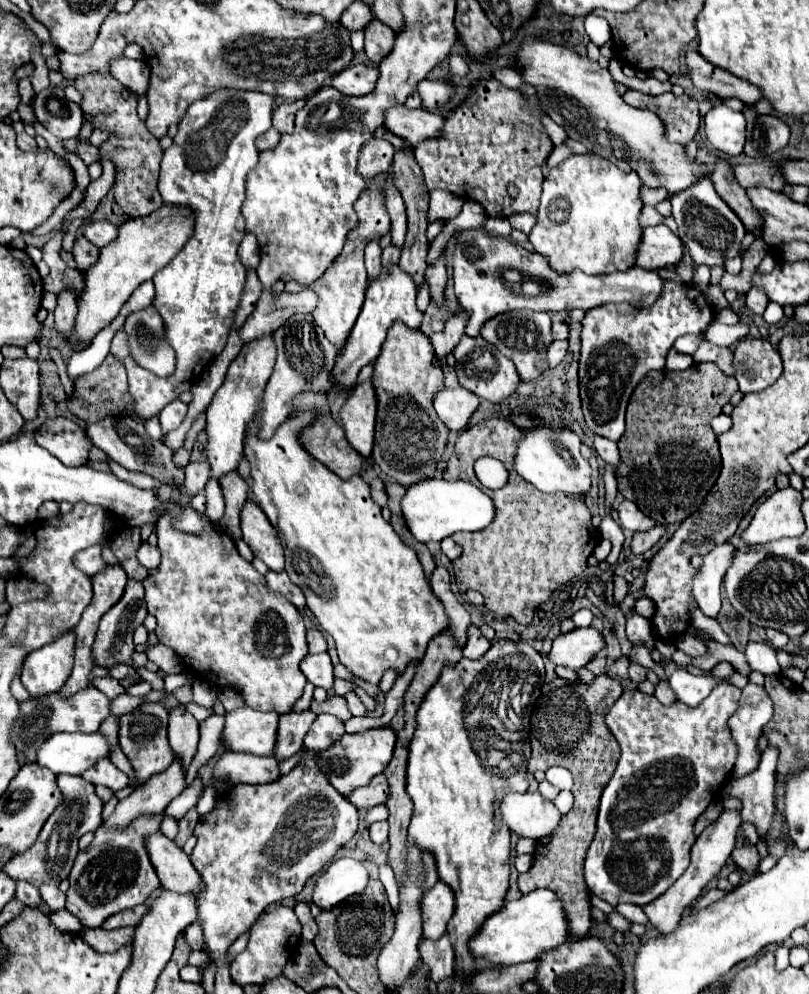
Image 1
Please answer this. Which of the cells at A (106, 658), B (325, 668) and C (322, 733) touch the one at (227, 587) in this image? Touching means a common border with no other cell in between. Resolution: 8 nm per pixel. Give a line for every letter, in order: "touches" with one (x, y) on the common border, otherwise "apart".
A: touches (143, 598)
B: touches (301, 670)
C: apart

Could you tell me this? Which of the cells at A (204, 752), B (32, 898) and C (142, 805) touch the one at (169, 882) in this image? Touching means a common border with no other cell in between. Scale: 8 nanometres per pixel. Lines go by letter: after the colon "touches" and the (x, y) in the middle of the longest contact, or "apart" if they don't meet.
A: apart
B: apart
C: apart

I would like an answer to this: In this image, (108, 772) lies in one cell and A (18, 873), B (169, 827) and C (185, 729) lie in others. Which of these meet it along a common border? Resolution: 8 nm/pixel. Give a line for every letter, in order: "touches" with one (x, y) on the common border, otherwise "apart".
A: touches (87, 781)
B: apart
C: apart

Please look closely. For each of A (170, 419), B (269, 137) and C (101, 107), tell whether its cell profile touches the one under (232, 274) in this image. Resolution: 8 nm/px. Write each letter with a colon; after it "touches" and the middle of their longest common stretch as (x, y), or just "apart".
A: touches (165, 405)
B: touches (257, 136)
C: touches (158, 178)

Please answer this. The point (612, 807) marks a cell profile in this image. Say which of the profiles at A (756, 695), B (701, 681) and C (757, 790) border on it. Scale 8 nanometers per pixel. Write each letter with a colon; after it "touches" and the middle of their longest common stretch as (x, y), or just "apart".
A: touches (732, 735)
B: touches (701, 700)
C: touches (725, 784)

